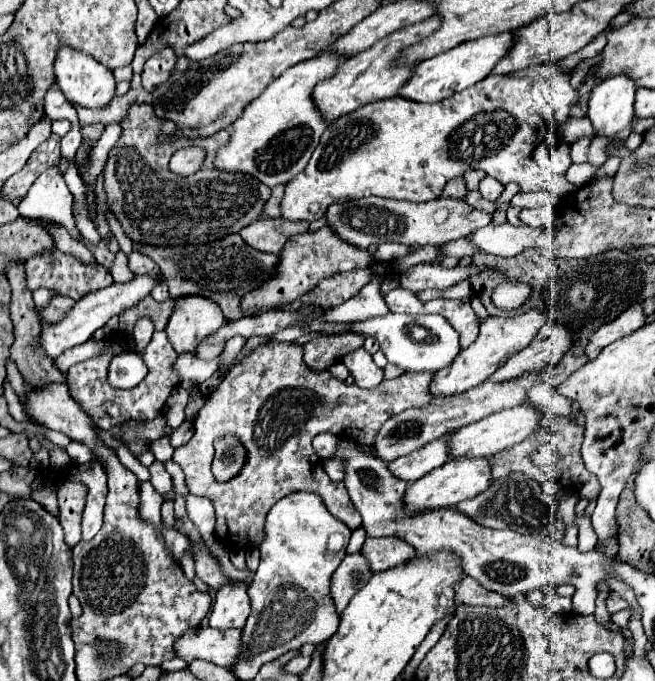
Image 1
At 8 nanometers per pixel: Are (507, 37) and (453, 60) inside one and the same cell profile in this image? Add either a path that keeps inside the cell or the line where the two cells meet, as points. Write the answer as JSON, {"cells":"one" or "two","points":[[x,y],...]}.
{"cells":"one","points":[[480,49]]}

